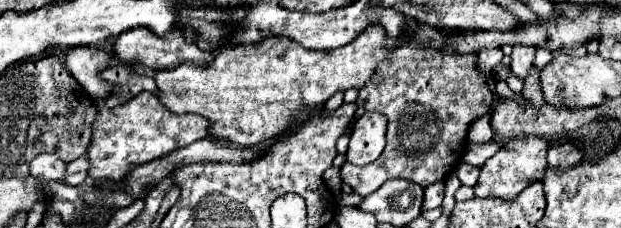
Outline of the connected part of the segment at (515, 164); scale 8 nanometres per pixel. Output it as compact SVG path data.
M526 136L526 138L514 138L508 140L480 170L478 184L474 186L474 194L478 198L500 198L512 202L524 188L528 188L534 182L542 182L546 172L546 150L548 144L544 138Z

